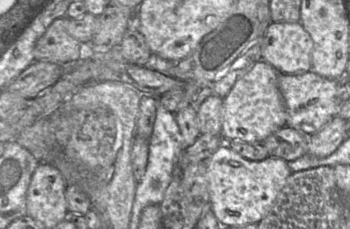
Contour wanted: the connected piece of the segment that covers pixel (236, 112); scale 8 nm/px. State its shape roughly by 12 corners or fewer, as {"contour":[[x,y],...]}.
{"contour":[[261,60],[223,98],[224,141],[286,126],[279,75]]}

